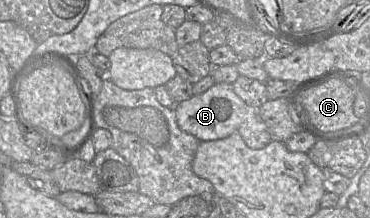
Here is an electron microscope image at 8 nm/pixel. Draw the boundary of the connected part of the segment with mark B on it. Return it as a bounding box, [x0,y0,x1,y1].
[174,83,271,149]

